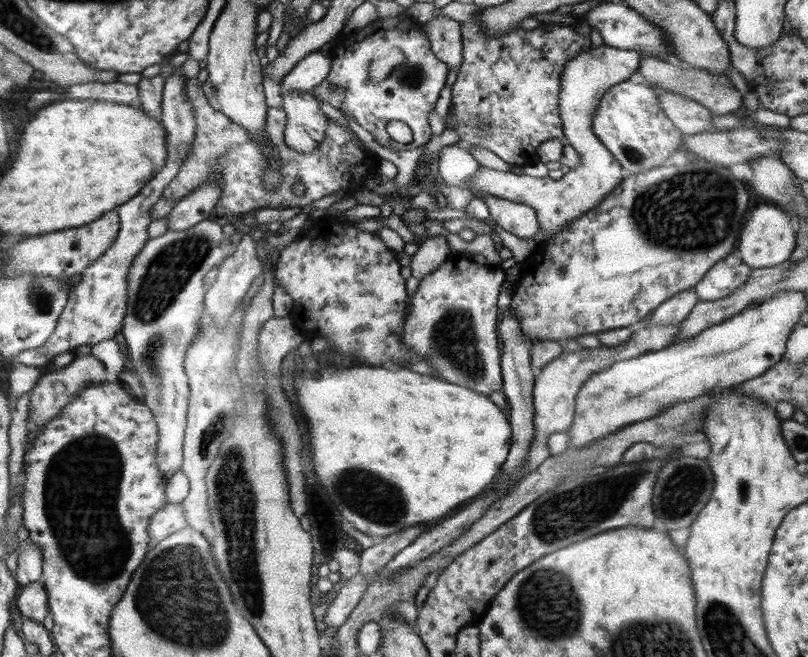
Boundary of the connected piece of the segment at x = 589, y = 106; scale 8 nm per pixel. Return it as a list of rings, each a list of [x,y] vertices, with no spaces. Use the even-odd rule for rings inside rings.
[[[606,44],[600,47],[583,49],[571,54],[562,71],[558,107],[565,135],[565,142],[576,149],[580,155],[578,166],[559,180],[549,181],[547,177],[538,178],[529,175],[519,175],[512,172],[496,171],[481,166],[476,174],[467,180],[470,186],[479,193],[491,194],[516,203],[521,203],[536,211],[539,230],[544,233],[541,244],[558,234],[569,222],[579,216],[586,215],[590,209],[600,205],[604,198],[622,182],[622,165],[614,155],[602,146],[602,142],[594,136],[592,130],[593,114],[598,109],[602,95],[610,87],[618,85],[638,71],[638,66],[644,56],[633,50],[612,48]]]

